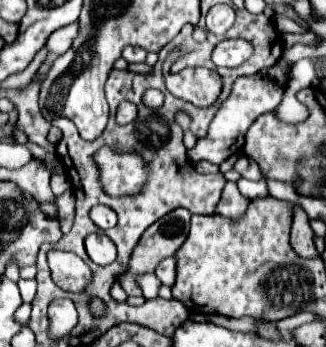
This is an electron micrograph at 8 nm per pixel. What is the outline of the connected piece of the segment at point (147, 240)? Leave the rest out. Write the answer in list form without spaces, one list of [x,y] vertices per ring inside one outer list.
[[[181,208],[169,212],[169,216],[163,216],[145,230],[131,254],[129,266],[125,268],[123,276],[117,278],[127,296],[141,296],[137,276],[153,274],[163,258],[173,256],[181,248],[187,234],[187,222],[183,224],[181,220]]]

